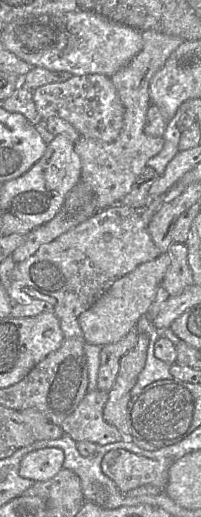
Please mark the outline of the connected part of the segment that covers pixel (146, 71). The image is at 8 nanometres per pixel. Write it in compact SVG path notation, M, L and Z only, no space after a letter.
M154 30L142 31L141 36L141 51L110 77L125 108L124 123L119 136L111 143L84 136L80 136L75 142L74 149L82 165L81 181L92 188L96 211L121 204L123 197L131 191L136 179L147 166L147 161L164 146L163 137L152 137L144 133L144 124L151 105L149 86L154 75L184 40Z

